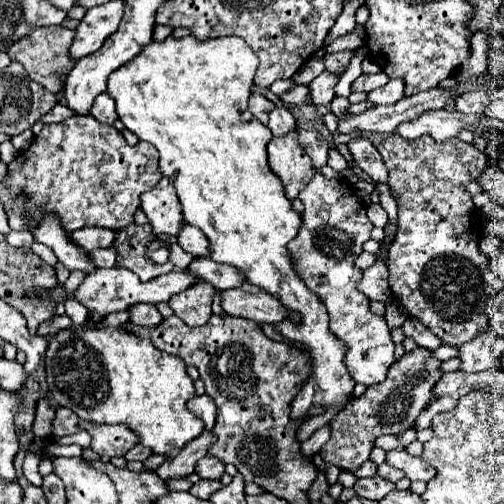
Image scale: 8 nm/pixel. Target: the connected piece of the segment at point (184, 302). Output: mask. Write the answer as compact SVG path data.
M206 282L188 286L168 300L174 314L188 326L204 326L212 316L212 298L216 290Z

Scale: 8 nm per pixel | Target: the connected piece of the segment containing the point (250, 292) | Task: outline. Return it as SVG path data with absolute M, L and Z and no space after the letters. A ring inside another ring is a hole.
M244 282L234 290L222 290L220 298L222 298L222 310L232 316L242 316L266 324L280 322L288 316L288 312L282 308L276 296L264 292L262 288L250 282Z

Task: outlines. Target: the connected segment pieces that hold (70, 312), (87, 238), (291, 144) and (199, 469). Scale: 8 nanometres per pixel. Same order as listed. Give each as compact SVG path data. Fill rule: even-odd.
M72 296L65 302L65 314L72 320L74 325L84 324L88 319L88 310Z
M80 228L76 232L72 232L72 240L76 244L80 244L82 248L86 250L96 250L96 248L110 248L114 244L114 234L112 230L106 230L106 228Z
M298 130L284 136L272 136L268 142L268 164L282 180L290 200L296 198L314 176L310 158L304 156L302 146L298 146Z
M204 456L198 460L198 466L196 466L196 474L200 478L210 478L210 480L220 480L220 476L224 474L224 468L226 464L220 460L220 458L214 458L214 456Z

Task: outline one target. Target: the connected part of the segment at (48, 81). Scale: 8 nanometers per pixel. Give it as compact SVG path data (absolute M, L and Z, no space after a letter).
M46 26L34 30L30 36L20 38L8 48L8 56L16 62L20 62L32 80L42 84L46 90L53 94L62 91L64 84L74 68L75 62L69 58L69 49L75 36L74 30L62 28L62 26Z

